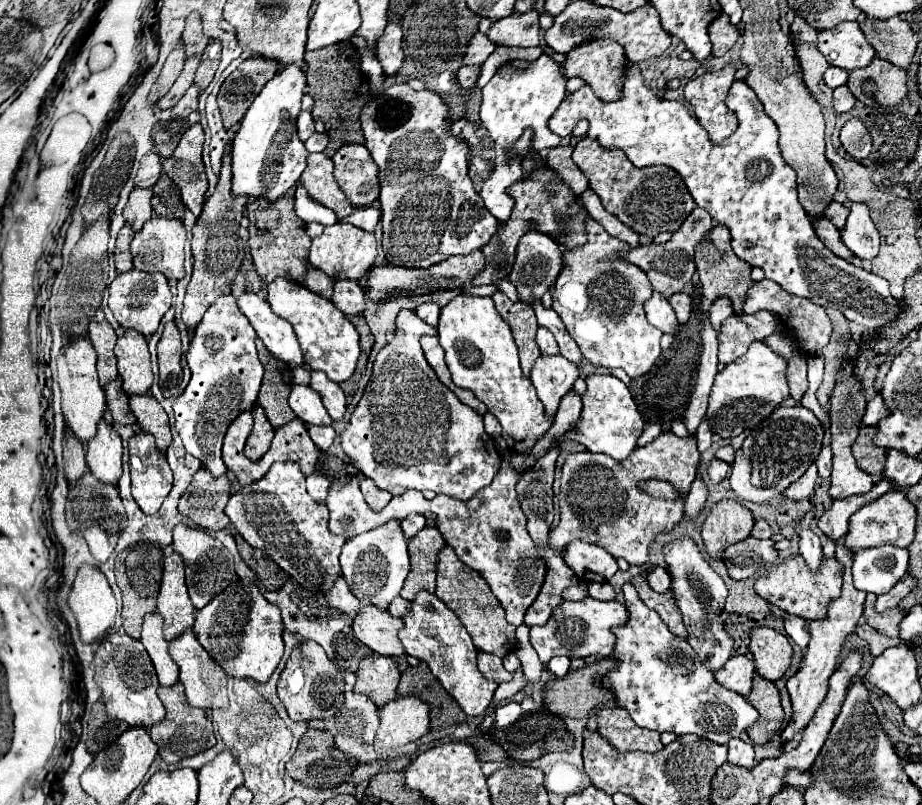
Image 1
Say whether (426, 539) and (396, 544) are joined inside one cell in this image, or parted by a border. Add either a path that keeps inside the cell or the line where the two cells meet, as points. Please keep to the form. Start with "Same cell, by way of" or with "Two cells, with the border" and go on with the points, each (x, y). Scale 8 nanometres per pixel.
Two cells, with the border (399, 596), (404, 581), (406, 580), (406, 577), (408, 576), (411, 567), (409, 560), (409, 551), (407, 548), (407, 540)

